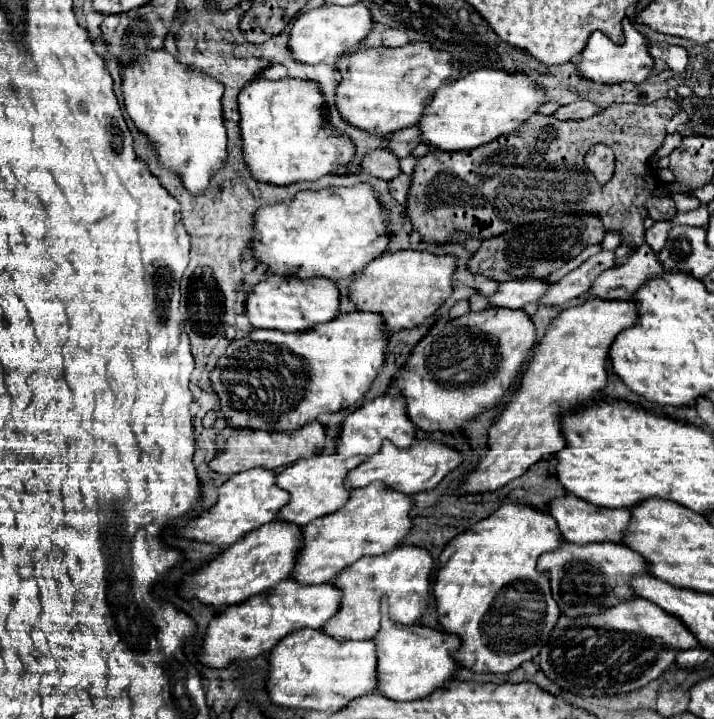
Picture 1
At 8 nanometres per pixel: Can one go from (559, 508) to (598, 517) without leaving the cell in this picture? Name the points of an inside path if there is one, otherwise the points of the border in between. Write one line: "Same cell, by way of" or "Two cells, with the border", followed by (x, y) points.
Same cell, by way of (566, 523), (590, 521)

